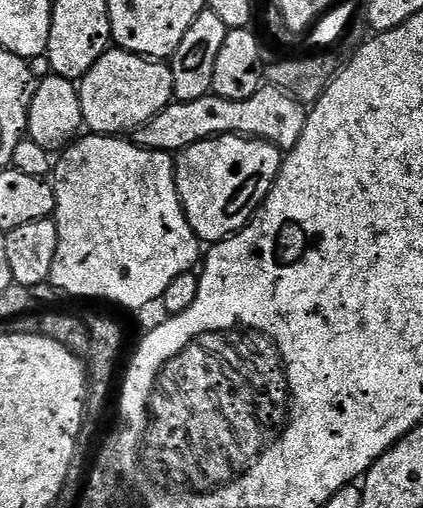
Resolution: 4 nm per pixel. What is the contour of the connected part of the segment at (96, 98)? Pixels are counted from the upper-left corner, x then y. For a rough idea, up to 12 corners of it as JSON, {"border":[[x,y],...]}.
{"border":[[107,50],[77,83],[92,134],[126,136],[175,101],[165,61]]}

